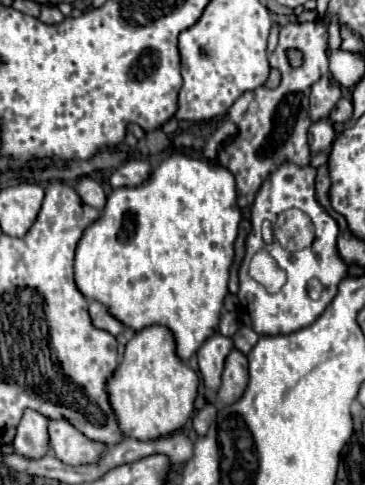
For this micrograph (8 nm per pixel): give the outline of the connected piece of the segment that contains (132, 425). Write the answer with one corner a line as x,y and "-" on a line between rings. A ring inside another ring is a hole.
150,325
142,331
136,331
126,343
126,351
118,371
114,371
114,379
110,379
108,391
122,433
148,441
170,435
184,427
192,415
194,399
200,391
200,377
178,357
172,331
160,325

